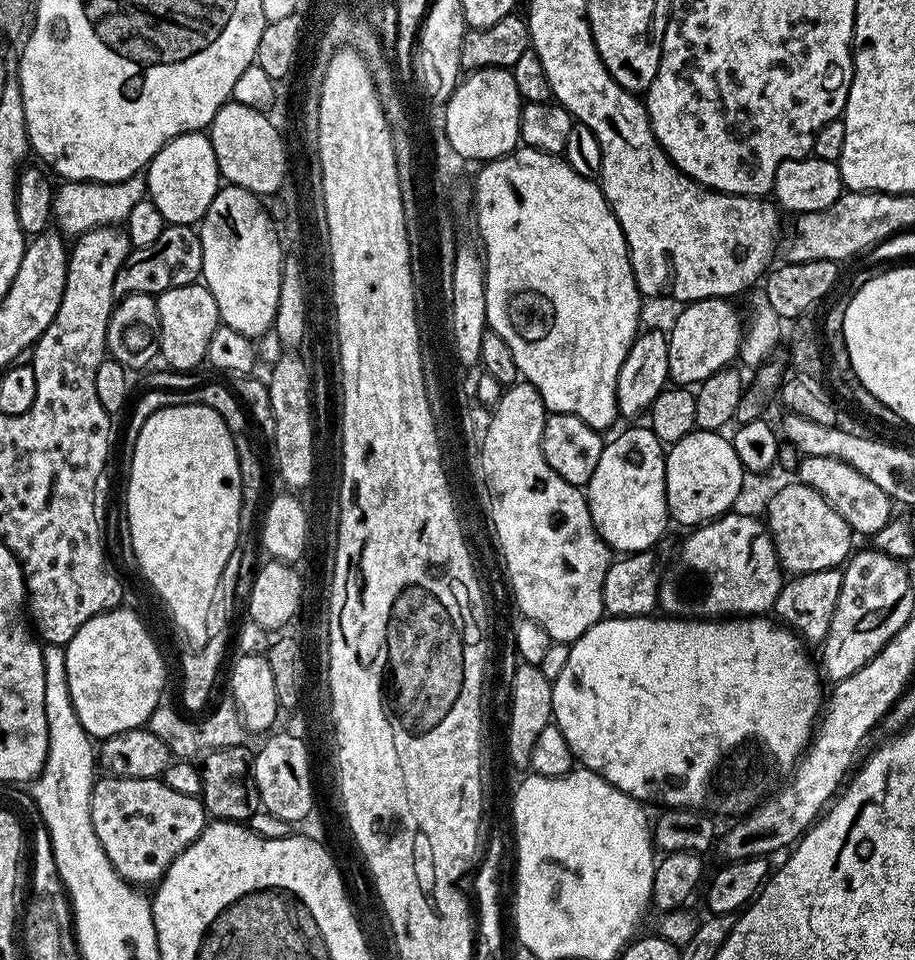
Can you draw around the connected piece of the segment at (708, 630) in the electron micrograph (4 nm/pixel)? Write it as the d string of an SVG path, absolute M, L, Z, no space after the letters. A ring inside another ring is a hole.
M649 614L602 618L597 624L590 626L590 630L582 634L582 638L570 645L570 659L566 662L562 674L558 674L558 678L552 681L552 719L566 737L573 757L583 767L598 773L603 780L638 801L653 800L654 803L664 804L660 806L667 806L669 809L689 810L692 810L692 800L700 800L704 780L708 779L708 772L712 770L712 764L716 763L716 756L721 756L724 749L736 744L738 738L751 734L760 735L764 737L770 750L777 752L785 763L795 763L803 756L804 749L812 743L814 729L822 716L826 688L822 683L822 673L817 661L808 657L809 649L805 641L783 623L775 619L767 620L768 618L764 614L739 618L665 618L660 614Z

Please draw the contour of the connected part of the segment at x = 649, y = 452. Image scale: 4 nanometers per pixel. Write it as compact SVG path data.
M647 426L628 428L620 432L611 441L605 443L602 454L598 458L598 466L594 466L594 474L590 474L586 485L586 499L590 518L594 522L596 532L608 543L608 547L616 554L631 554L655 549L655 544L664 536L670 525L668 503L666 502L666 482L664 481L665 445Z

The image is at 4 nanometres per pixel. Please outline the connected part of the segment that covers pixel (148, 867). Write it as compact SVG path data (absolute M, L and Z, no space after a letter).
M111 774L92 785L90 818L106 858L110 858L119 876L133 886L159 884L174 858L199 838L206 823L200 796L178 794L160 778L147 780Z

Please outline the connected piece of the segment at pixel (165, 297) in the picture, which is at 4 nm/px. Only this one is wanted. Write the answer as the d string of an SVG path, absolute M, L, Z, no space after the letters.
M197 282L186 286L174 286L170 290L156 296L158 318L160 319L160 351L159 355L176 372L188 372L191 368L202 365L208 358L210 338L214 338L214 330L221 327L218 314L218 302L214 302L214 294Z

